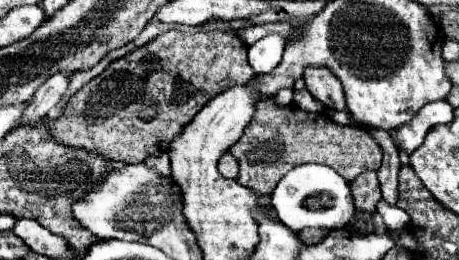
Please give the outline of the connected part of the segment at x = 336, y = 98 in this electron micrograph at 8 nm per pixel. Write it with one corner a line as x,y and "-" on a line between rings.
307,68
303,74
305,82
307,82
307,90
327,108
345,112
351,120
353,116
349,114
347,106
345,106
345,92
341,86
339,78
333,78
333,74
329,72
329,68

